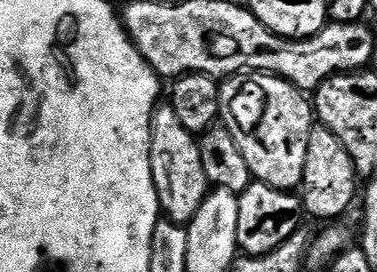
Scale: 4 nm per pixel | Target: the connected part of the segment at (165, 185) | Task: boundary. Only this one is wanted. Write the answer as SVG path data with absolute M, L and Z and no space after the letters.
M170 106L157 107L152 114L152 145L150 146L150 170L154 174L154 186L158 190L160 207L163 215L176 224L187 226L198 214L202 202L208 196L210 185L206 178L206 166L202 166L202 150L200 141L186 126L182 126L182 121L178 119L178 114Z

